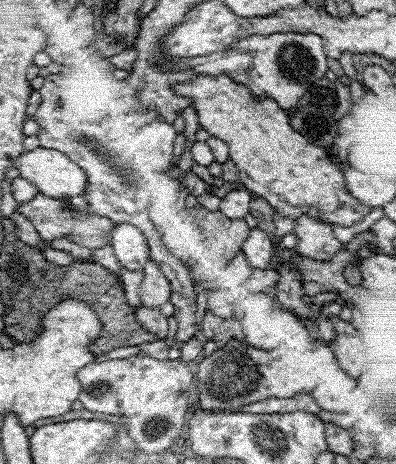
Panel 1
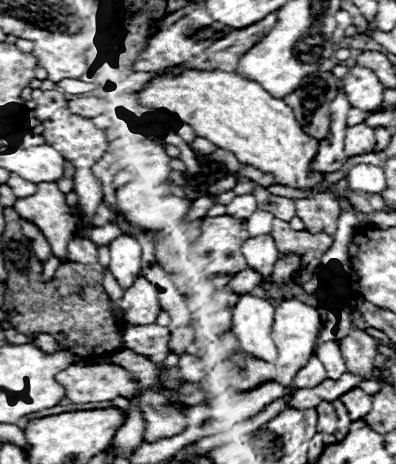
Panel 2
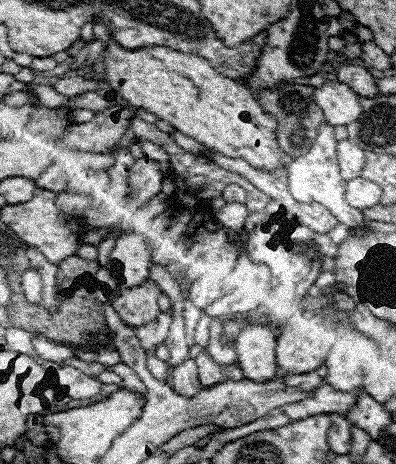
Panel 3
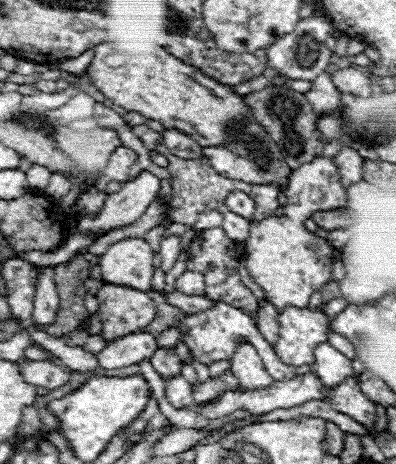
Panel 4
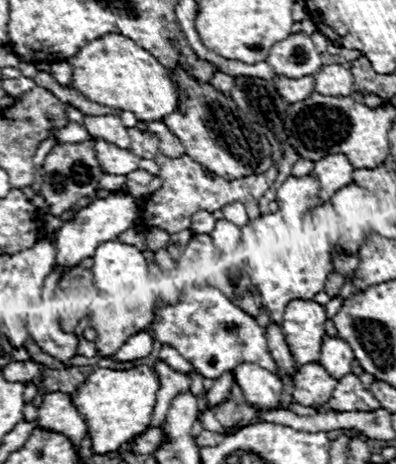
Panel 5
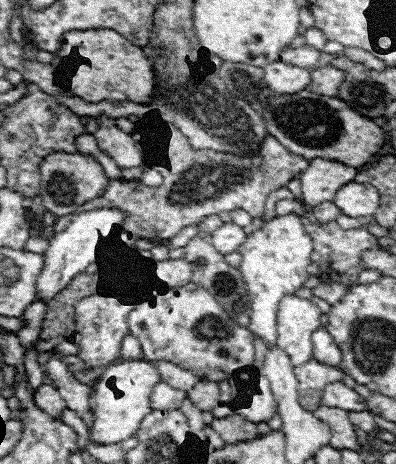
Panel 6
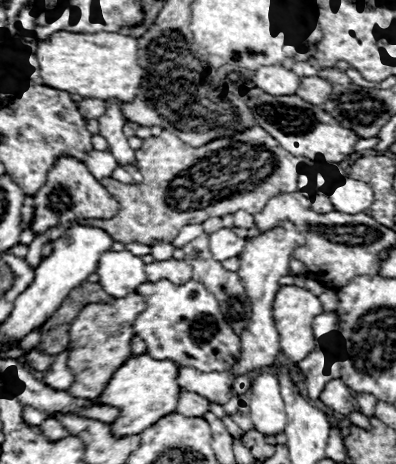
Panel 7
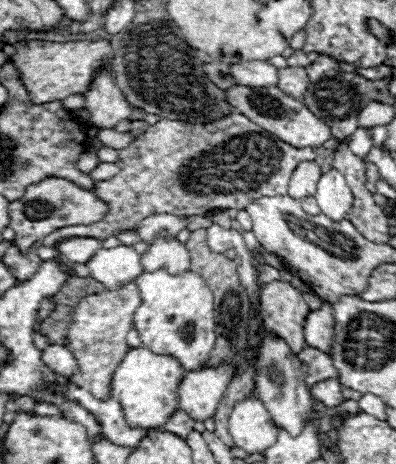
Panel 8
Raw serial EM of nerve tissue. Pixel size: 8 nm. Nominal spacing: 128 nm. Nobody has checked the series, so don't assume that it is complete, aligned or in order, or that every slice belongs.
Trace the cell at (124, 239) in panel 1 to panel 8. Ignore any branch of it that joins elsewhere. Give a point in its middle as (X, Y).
(113, 267)

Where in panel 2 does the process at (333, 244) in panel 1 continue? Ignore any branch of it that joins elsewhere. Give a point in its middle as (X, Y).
(321, 215)

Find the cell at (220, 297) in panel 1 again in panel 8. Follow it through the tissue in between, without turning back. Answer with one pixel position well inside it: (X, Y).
(163, 255)

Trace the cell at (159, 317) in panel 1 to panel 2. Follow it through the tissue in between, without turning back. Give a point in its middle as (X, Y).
(149, 341)

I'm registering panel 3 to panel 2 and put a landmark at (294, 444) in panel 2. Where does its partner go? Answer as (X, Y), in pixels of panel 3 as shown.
(299, 453)

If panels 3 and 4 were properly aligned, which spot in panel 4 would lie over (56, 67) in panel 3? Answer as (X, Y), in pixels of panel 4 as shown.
(62, 71)

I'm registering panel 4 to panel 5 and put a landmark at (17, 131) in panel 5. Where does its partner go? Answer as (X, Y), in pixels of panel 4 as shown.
(24, 130)

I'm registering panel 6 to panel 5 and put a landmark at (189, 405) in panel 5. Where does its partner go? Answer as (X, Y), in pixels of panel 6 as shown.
(182, 406)

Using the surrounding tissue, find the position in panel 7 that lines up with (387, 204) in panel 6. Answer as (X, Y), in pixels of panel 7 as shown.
(386, 201)

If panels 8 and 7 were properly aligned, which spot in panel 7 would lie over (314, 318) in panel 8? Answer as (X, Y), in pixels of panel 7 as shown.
(321, 312)

